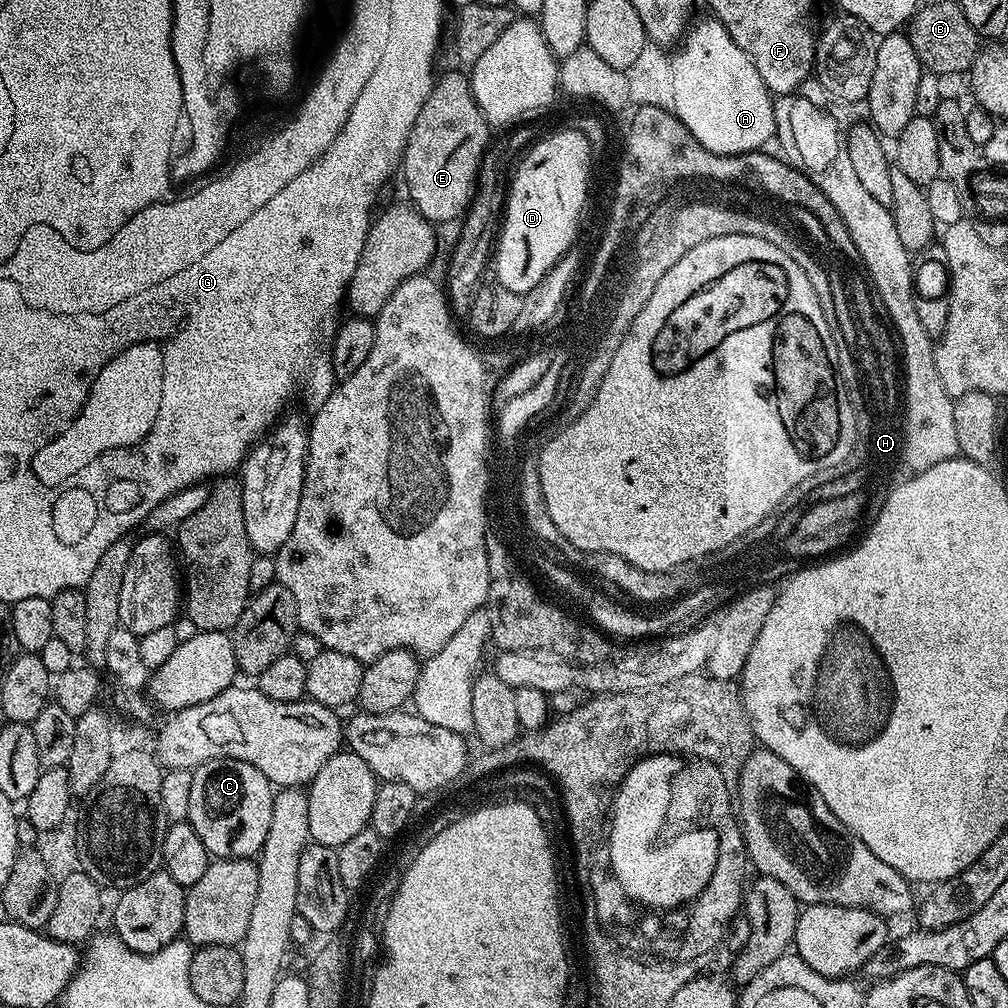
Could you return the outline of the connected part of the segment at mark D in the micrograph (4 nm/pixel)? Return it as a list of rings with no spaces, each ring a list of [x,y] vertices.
[[[573,130],[565,131],[566,132],[556,132],[553,136],[546,137],[545,140],[541,140],[541,138],[537,139],[535,143],[527,149],[526,155],[528,154],[528,157],[526,157],[524,161],[521,159],[519,163],[515,165],[514,175],[511,177],[510,187],[507,189],[506,207],[502,213],[502,227],[498,232],[498,243],[494,248],[494,268],[496,264],[494,275],[497,280],[502,282],[502,286],[506,286],[506,290],[514,290],[515,292],[523,294],[531,290],[532,287],[537,286],[543,276],[558,263],[560,257],[563,256],[569,248],[573,247],[575,240],[572,239],[576,236],[576,228],[579,229],[581,227],[581,217],[577,213],[577,208],[579,208],[578,201],[586,199],[592,154],[588,146],[588,140],[582,133]]]

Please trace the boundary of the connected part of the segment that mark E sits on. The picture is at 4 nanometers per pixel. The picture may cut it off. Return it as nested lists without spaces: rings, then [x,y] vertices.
[[[448,72],[441,80],[439,77],[410,130],[402,157],[407,199],[433,226],[459,221],[468,211],[476,191],[480,163],[490,144],[488,132],[490,125],[474,98],[471,79],[460,72]]]

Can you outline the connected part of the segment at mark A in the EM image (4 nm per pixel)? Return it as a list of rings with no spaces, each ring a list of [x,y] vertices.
[[[715,18],[697,19],[685,31],[678,47],[671,53],[672,69],[674,70],[674,102],[671,111],[694,134],[694,138],[706,150],[719,156],[733,156],[743,152],[754,152],[765,147],[764,144],[776,135],[776,105],[774,97],[768,91],[766,82],[762,82],[758,70],[754,70],[754,62],[746,58],[742,46],[730,38],[726,26]]]

